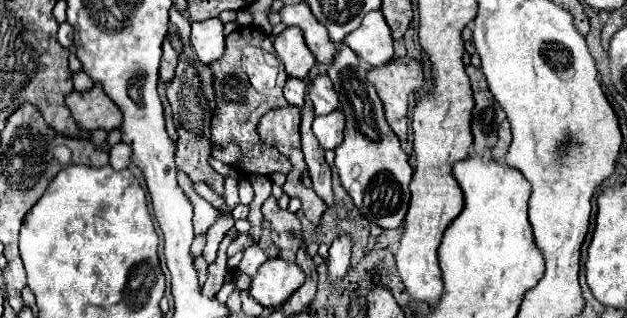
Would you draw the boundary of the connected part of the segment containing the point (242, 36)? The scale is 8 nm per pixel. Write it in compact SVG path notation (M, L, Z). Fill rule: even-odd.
M238 28L236 32L226 36L226 50L224 56L214 60L212 72L214 72L214 92L216 92L216 102L218 102L218 114L214 116L214 124L212 124L212 142L216 144L224 144L234 140L240 150L242 150L242 162L238 164L240 172L244 174L262 174L262 176L270 176L272 172L282 172L288 174L290 172L290 160L286 156L280 156L274 148L268 148L262 144L262 140L258 138L256 126L258 120L272 108L284 108L288 106L284 94L282 94L282 86L286 82L286 74L280 72L276 86L272 88L270 94L260 94L252 88L252 84L248 82L246 72L240 68L240 60L242 60L242 50L246 46L254 46L258 42L256 34L252 34L254 28Z

